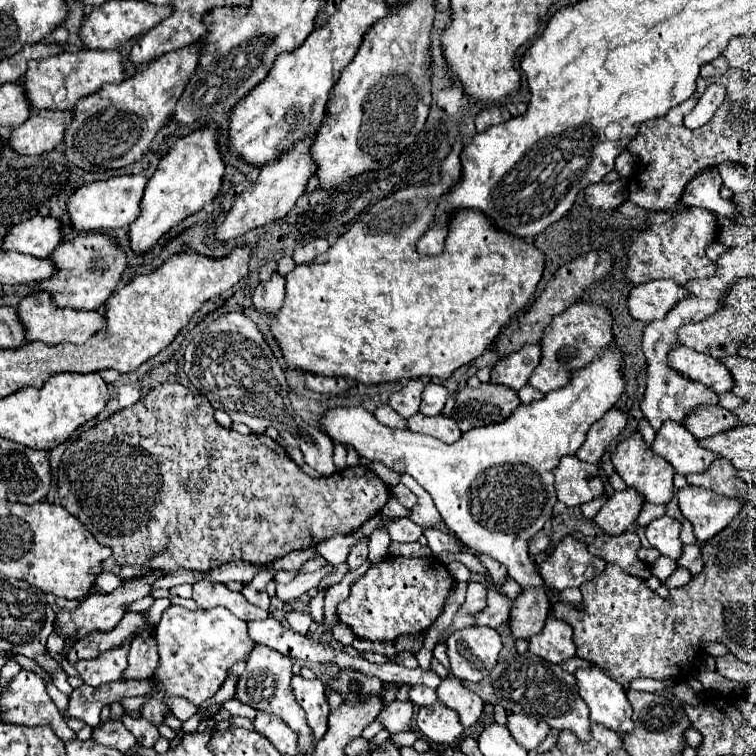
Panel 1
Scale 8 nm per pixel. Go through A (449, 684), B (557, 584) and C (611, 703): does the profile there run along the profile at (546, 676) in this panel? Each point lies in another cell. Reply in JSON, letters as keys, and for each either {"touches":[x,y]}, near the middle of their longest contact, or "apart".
{"A":{"touches":[472,692]},"B":"apart","C":{"touches":[582,698]}}

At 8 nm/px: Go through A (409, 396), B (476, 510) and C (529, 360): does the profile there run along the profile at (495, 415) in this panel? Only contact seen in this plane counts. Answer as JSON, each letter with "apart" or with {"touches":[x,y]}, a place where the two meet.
{"A":"apart","B":{"touches":[493,423]},"C":{"touches":[504,385]}}

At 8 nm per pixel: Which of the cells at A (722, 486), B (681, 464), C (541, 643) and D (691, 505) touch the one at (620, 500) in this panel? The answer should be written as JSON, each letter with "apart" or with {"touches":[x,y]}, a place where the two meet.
{"A":"apart","B":"apart","C":"apart","D":"apart"}

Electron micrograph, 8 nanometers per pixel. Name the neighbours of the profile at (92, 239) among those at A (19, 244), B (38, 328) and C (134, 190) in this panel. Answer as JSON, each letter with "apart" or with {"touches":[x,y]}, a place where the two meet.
{"A":{"touches":[56,248]},"B":{"touches":[66,307]},"C":{"touches":[94,232]}}

